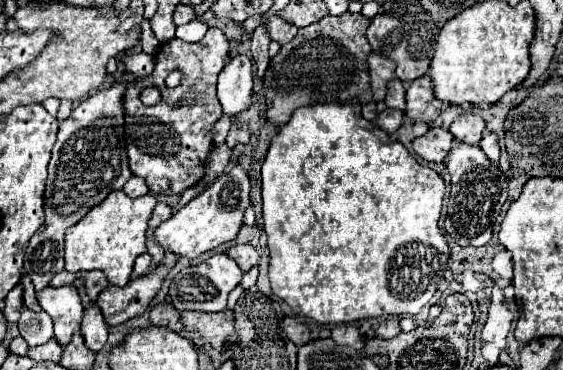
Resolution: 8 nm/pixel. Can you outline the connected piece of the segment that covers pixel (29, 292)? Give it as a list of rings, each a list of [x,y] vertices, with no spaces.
[[[22,275],[22,287],[24,287],[24,303],[26,303],[26,307],[30,307],[32,311],[40,311],[42,307],[40,307],[38,299],[36,299],[34,285],[32,285],[32,283],[30,283],[30,279],[28,279],[28,277],[24,277],[24,275]]]

